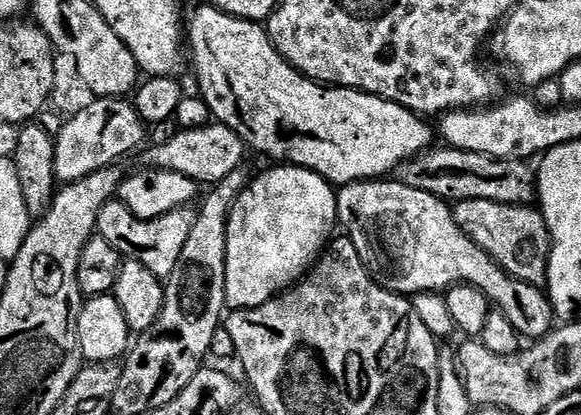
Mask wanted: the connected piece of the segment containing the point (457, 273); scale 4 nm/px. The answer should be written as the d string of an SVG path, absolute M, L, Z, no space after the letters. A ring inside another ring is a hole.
M364 180L340 186L338 225L357 248L376 282L396 294L414 296L438 291L455 283L476 286L527 340L551 333L556 321L551 299L540 287L512 278L457 224L452 207L436 194L398 180Z

